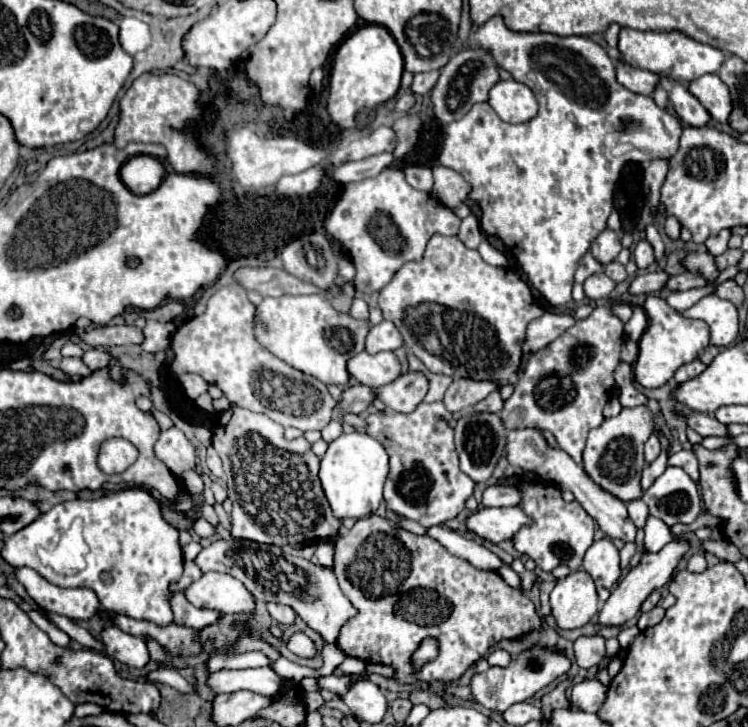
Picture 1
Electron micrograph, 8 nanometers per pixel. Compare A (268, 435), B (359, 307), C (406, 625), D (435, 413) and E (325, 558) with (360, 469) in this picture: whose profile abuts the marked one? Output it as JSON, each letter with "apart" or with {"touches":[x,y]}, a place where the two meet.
{"A":{"touches":[325,494]},"B":"apart","C":{"touches":[367,516]},"D":{"touches":[388,462]},"E":"apart"}

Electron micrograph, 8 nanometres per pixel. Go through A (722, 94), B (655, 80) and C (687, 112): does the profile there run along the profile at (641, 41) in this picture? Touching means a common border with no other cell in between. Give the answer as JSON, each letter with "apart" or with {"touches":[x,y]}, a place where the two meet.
{"A":{"touches":[699,76]},"B":{"touches":[643,69]},"C":{"touches":[678,80]}}

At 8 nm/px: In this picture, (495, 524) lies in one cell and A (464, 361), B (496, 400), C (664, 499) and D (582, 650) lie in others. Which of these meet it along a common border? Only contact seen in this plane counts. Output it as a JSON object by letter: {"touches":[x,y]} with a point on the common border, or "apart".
{"A":"apart","B":"apart","C":"apart","D":"apart"}

